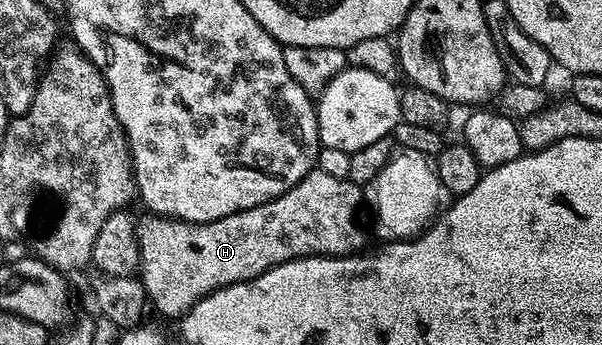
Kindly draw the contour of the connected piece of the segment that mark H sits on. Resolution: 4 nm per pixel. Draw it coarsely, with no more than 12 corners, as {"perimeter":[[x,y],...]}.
{"perimeter":[[312,170],[211,223],[136,223],[162,317],[309,255],[353,255],[363,188]]}

